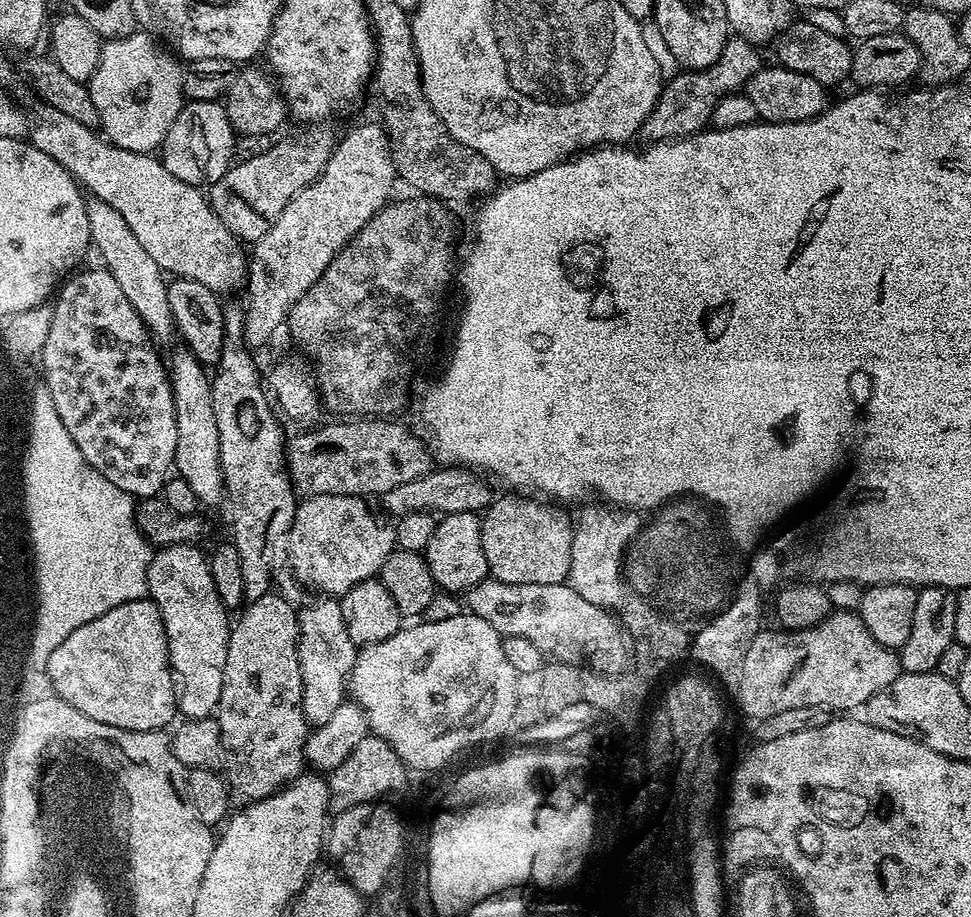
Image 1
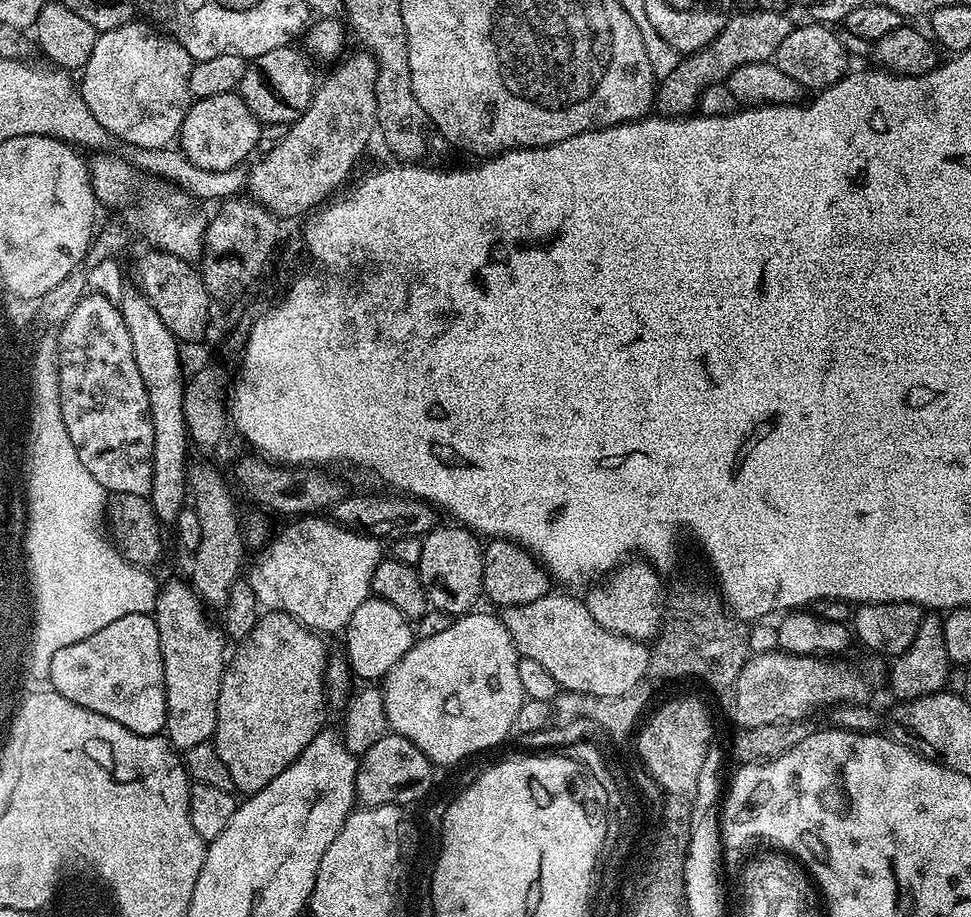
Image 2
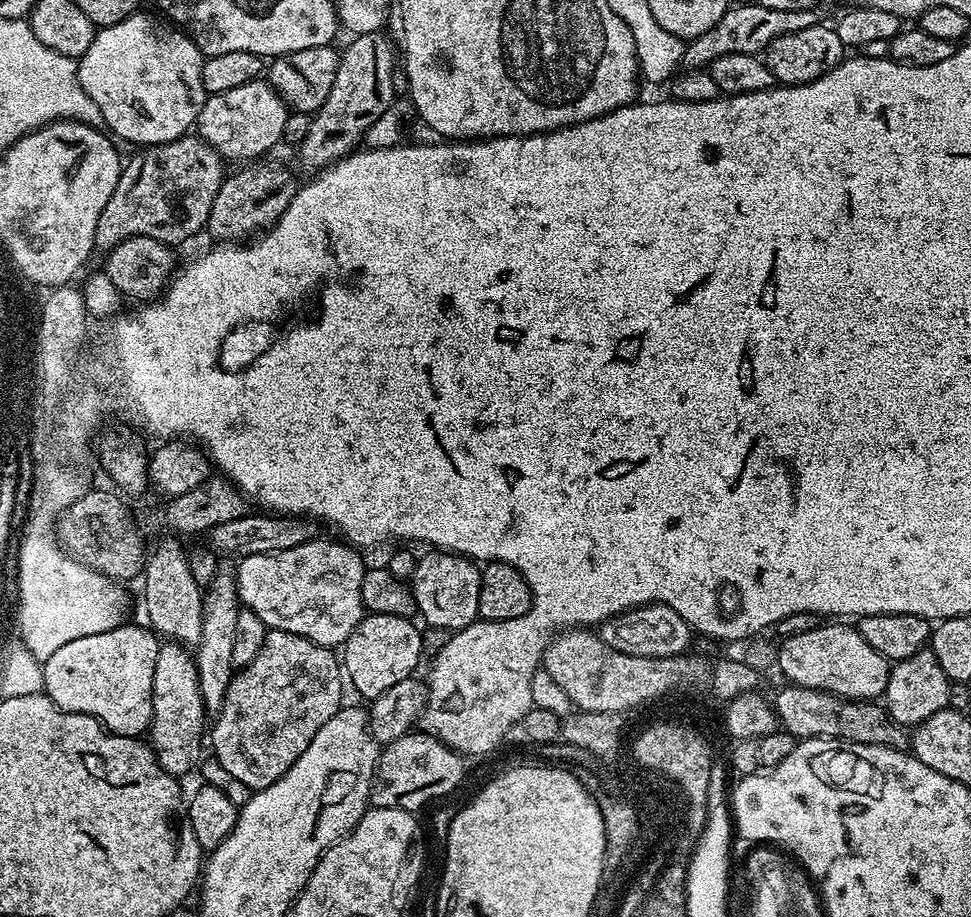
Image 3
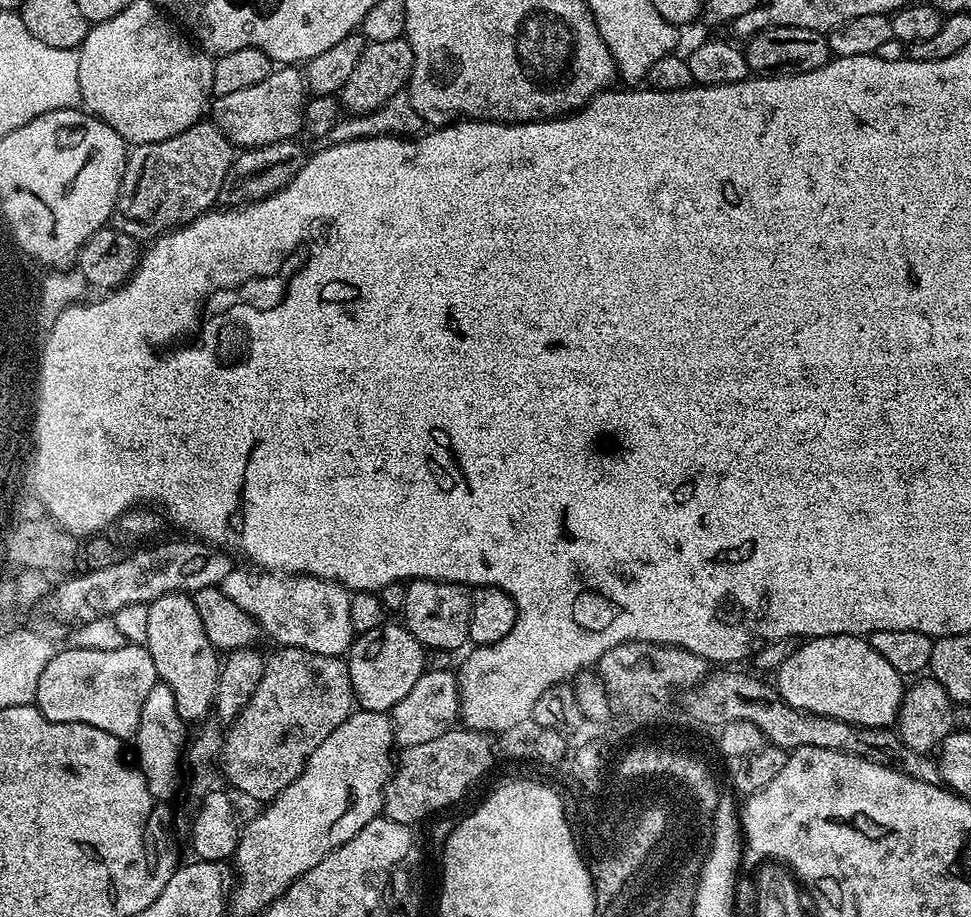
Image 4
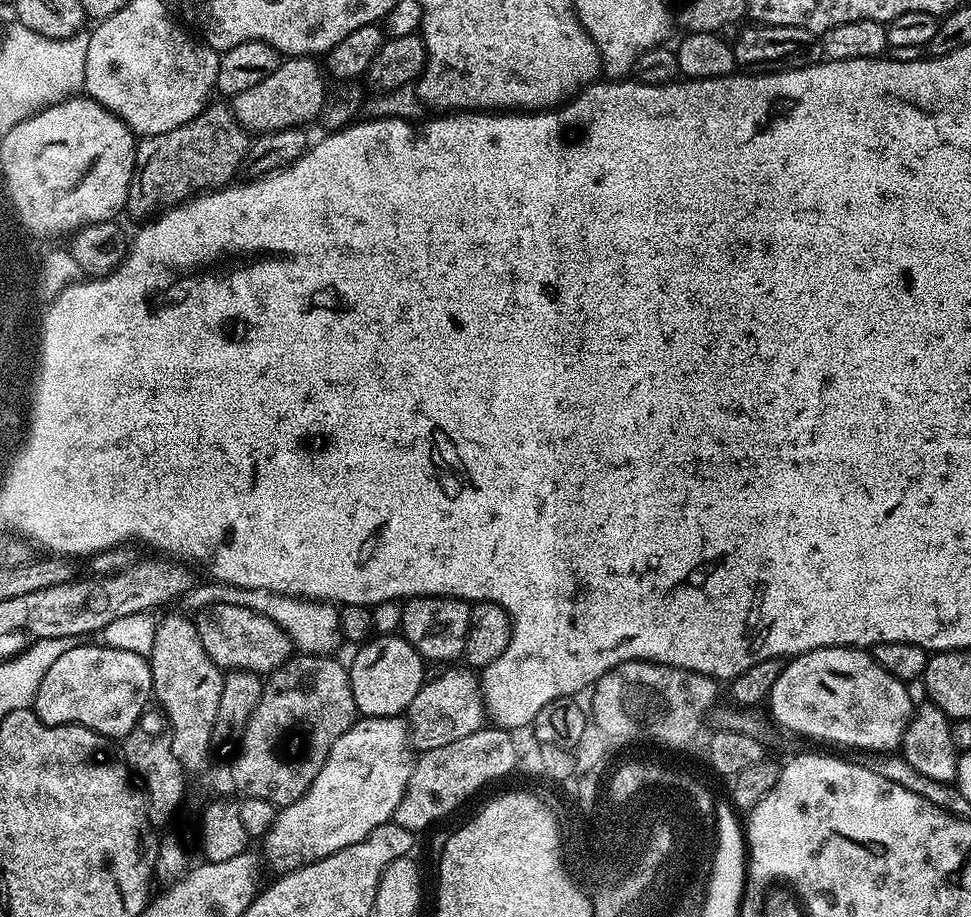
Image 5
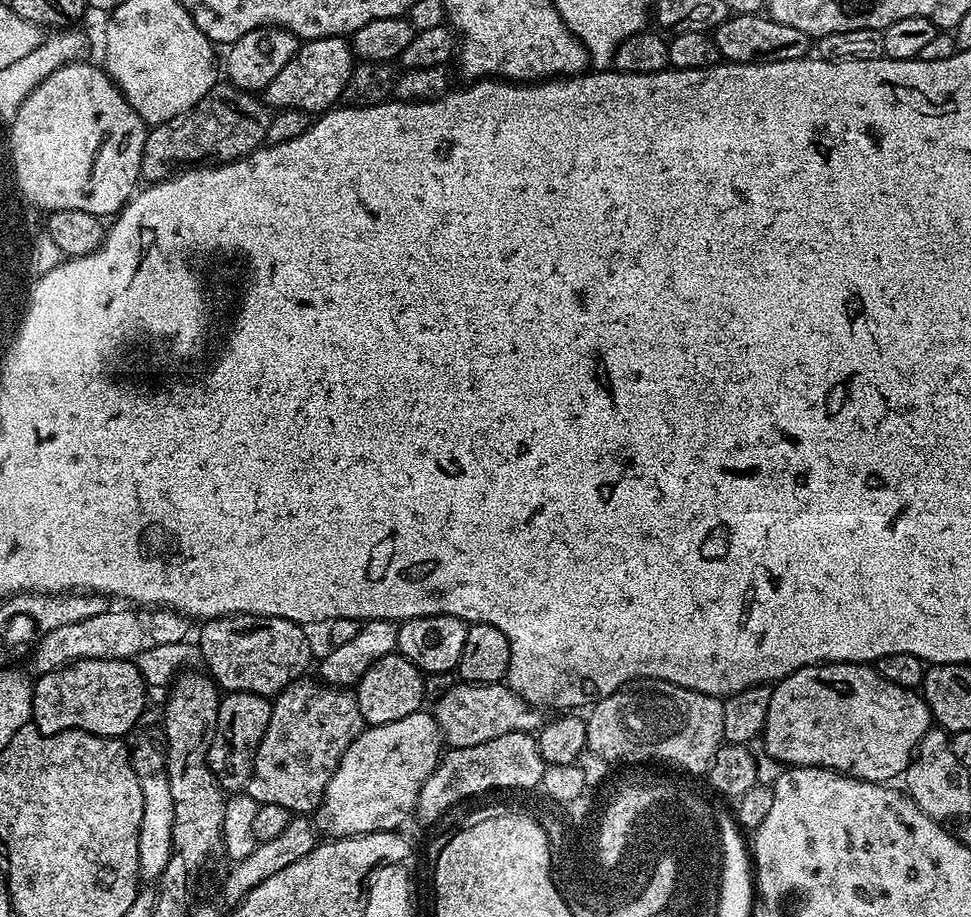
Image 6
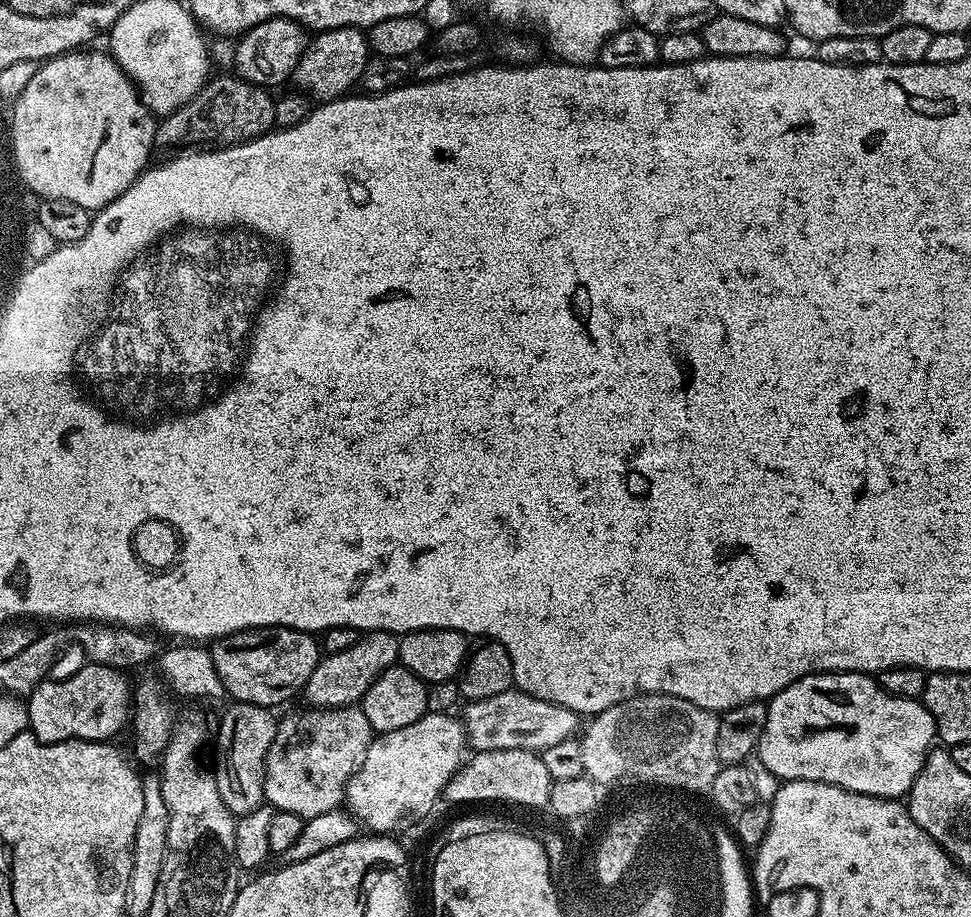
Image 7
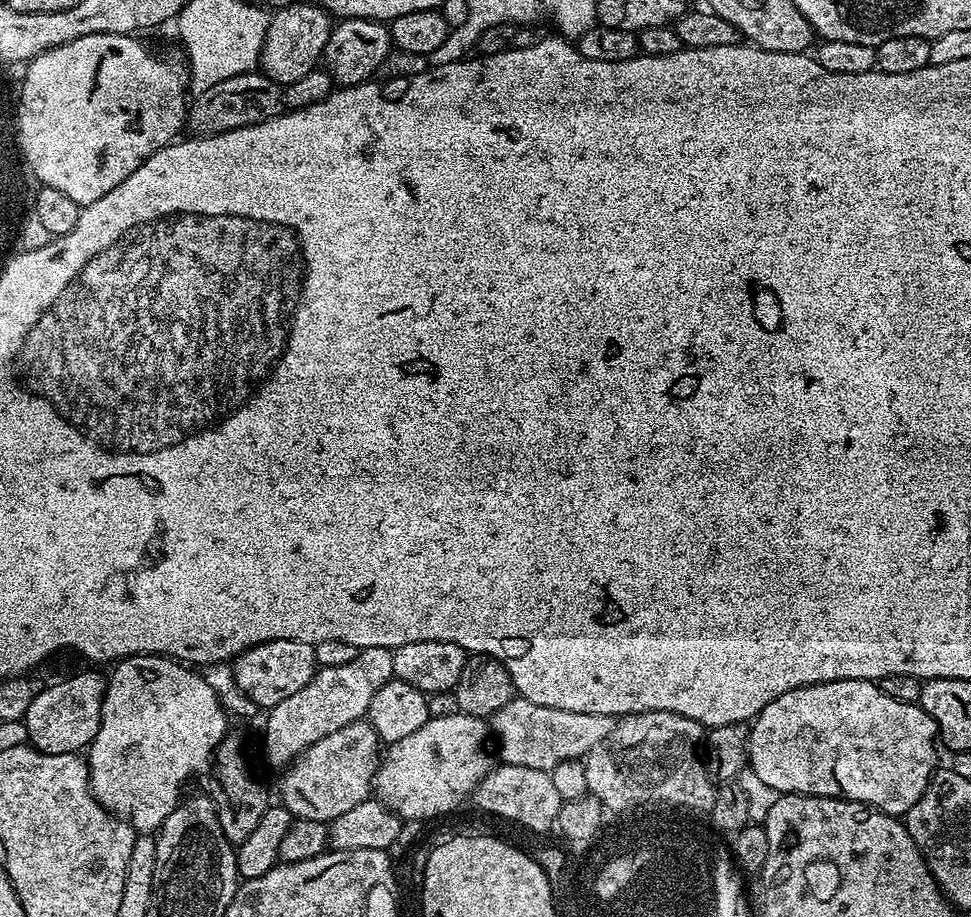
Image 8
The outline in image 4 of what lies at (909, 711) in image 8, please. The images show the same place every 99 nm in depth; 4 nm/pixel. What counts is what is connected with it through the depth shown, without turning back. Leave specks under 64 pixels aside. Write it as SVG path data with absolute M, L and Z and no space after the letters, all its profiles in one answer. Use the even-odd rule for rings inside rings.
M813 636L776 669L774 687L786 703L803 712L838 718L859 728L891 729L900 714L906 680L865 637Z

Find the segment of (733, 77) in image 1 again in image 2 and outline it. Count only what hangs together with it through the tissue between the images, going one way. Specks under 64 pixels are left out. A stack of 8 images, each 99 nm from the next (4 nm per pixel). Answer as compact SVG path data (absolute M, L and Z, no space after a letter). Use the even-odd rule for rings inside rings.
M772 8L733 13L726 26L706 47L683 55L673 73L668 74L657 85L654 96L655 109L665 116L689 115L697 107L702 90L709 85L727 79L727 76L738 66L753 64L756 61L771 61L778 46L793 30L794 24L792 20L787 24L758 24L758 22L764 18L783 20L786 16L785 13Z

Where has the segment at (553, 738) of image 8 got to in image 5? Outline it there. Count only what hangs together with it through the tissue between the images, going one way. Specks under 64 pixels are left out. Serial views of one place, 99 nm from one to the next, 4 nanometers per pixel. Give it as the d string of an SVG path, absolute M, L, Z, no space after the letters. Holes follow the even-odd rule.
M449 666L442 678L429 684L424 683L418 694L414 694L414 702L410 702L406 719L410 725L413 749L420 752L434 750L434 746L446 746L450 742L458 742L458 738L466 738L466 734L474 734L479 728L485 727L484 712L486 716L486 699L481 677L467 666Z

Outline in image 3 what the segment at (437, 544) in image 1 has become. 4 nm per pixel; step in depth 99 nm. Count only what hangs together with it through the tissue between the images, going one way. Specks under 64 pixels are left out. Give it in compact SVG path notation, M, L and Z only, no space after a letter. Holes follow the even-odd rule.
M428 550L425 552L428 553L417 559L416 569L410 579L412 597L416 603L419 619L424 619L423 623L427 627L442 627L450 633L459 632L461 628L475 624L480 614L478 598L480 597L481 569L478 567L477 561L447 550Z

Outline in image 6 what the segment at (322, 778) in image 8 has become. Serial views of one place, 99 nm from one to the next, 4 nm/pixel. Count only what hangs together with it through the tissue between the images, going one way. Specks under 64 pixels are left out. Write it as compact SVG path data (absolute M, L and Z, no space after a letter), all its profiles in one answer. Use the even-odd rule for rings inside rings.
M301 678L293 681L292 684L286 686L282 691L277 693L272 700L272 713L270 714L270 726L266 726L266 734L262 734L262 742L256 751L256 757L252 763L252 776L248 779L246 794L250 798L254 798L257 804L273 804L274 806L282 806L287 812L293 814L312 814L312 811L319 809L324 802L324 791L330 782L330 778L334 774L334 770L339 766L340 759L344 751L350 746L350 742L354 742L354 738L360 735L365 727L364 719L360 716L360 707L356 701L355 695L351 691L345 690L343 687L321 686L315 684L309 678Z

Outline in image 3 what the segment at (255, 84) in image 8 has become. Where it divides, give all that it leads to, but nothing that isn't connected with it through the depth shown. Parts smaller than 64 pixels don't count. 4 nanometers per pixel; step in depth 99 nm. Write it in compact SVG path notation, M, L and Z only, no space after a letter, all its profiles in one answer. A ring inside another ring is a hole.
M185 134L174 142L150 144L139 149L140 152L132 161L125 163L120 169L118 186L114 194L106 202L102 214L98 218L98 230L94 234L96 248L107 254L116 245L130 236L154 238L169 246L184 244L191 236L196 236L208 223L210 206L214 202L214 194L218 194L220 183L226 175L225 161L209 147L199 135Z

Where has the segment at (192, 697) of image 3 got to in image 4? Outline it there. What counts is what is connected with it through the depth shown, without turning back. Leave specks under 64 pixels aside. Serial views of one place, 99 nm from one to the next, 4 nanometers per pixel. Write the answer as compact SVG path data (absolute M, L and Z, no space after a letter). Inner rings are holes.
M156 683L150 690L150 694L146 694L146 702L142 702L142 718L140 725L134 737L136 743L136 760L135 763L140 769L140 773L146 778L150 794L157 801L168 800L176 792L176 787L181 787L182 772L180 776L180 760L182 764L182 753L186 748L186 739L184 740L184 728L186 722L178 714L176 709L176 699L174 694L169 690L165 684Z

